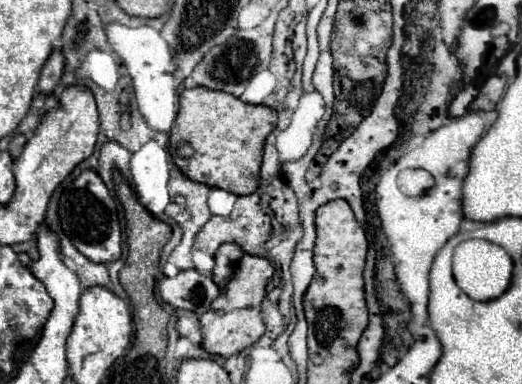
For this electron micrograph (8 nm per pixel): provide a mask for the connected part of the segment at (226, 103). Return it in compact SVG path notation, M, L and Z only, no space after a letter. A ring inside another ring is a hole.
M190 88L180 94L180 110L170 128L168 150L172 162L194 182L228 190L232 194L252 194L258 182L258 170L262 164L262 148L268 134L274 130L276 112L268 106L244 104L240 98L210 90ZM180 142L188 142L194 150L190 158L178 154Z

